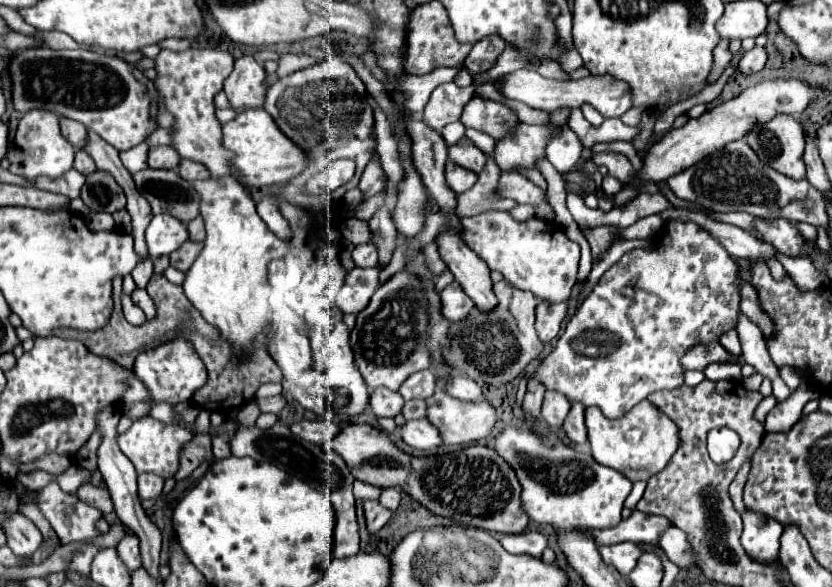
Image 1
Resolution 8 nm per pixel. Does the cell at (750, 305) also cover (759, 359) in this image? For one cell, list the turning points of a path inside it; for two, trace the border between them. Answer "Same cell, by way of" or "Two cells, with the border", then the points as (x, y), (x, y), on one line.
Two cells, with the border (742, 313), (745, 313), (745, 316), (748, 316), (748, 319), (761, 329), (766, 341)

